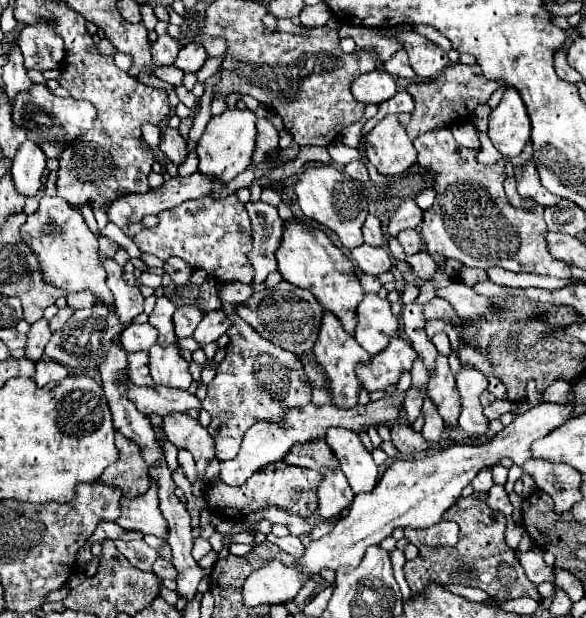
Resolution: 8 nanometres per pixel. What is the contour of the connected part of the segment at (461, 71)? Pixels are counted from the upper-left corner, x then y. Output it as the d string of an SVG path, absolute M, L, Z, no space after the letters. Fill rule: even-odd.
M452 63L448 65L440 77L436 77L434 81L422 81L422 83L410 83L406 87L406 91L412 95L414 99L414 111L408 123L408 137L416 139L418 135L440 127L452 127L456 123L464 123L464 121L472 121L474 117L474 109L480 103L486 103L490 99L490 95L500 89L504 85L504 81L488 81L482 71L480 65L460 65L460 63Z

